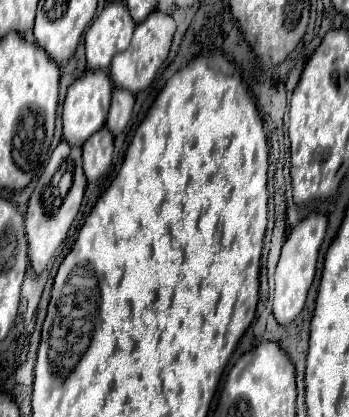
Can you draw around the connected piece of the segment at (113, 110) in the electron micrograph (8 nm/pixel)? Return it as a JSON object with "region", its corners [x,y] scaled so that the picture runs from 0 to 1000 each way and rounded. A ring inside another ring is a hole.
{"region":[[[347,211],[324,216],[324,240],[318,240],[318,259],[312,259],[312,278],[301,302],[324,317],[324,321],[347,321],[375,283],[381,269],[381,245],[387,230],[375,221],[358,221]]]}

